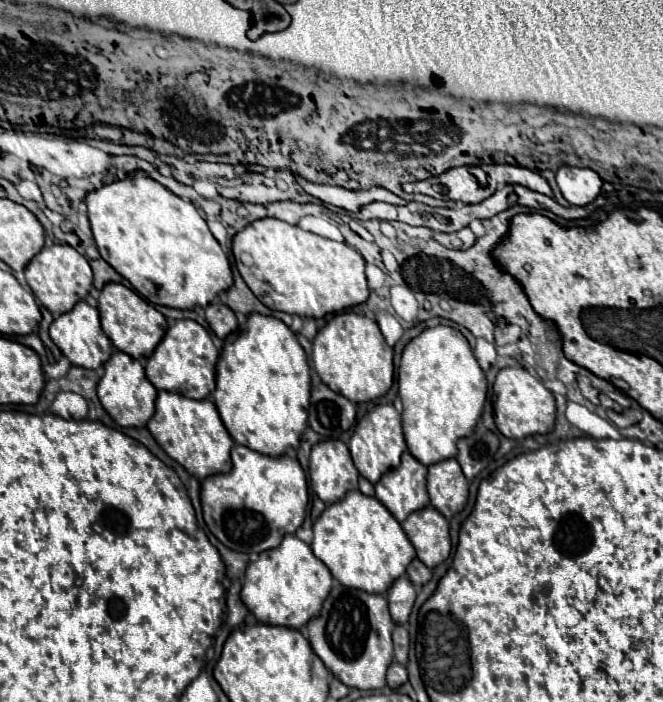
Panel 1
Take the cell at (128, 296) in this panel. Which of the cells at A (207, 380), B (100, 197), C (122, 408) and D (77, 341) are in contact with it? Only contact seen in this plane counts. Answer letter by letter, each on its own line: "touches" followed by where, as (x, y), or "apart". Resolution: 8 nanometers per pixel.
A: touches (158, 343)
B: touches (142, 297)
C: touches (128, 355)
D: touches (103, 330)

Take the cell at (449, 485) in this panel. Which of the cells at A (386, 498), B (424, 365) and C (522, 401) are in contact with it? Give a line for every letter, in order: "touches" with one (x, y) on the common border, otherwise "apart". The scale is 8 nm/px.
A: touches (426, 486)
B: touches (441, 460)
C: apart

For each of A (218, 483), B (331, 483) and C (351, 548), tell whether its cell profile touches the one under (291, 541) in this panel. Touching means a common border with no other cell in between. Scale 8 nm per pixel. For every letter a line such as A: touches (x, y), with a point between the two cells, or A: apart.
A: touches (276, 545)
B: apart
C: touches (322, 562)

